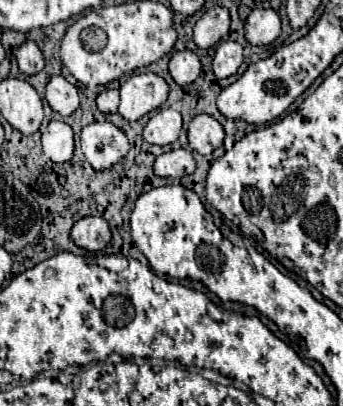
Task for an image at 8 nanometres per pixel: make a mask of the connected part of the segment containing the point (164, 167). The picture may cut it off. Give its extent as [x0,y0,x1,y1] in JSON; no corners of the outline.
[154,147,196,179]

